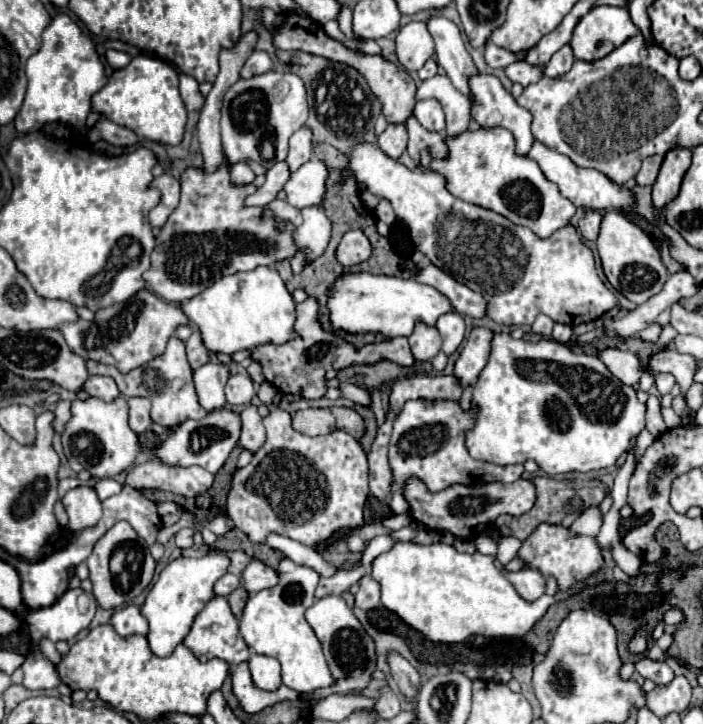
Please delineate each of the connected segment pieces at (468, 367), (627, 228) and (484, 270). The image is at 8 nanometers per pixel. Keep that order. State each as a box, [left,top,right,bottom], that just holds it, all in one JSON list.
[[453,327,495,387],[597,211,669,305],[343,143,617,327]]

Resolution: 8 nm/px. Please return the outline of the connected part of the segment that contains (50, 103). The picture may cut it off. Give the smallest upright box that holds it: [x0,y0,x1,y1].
[15,15,107,133]

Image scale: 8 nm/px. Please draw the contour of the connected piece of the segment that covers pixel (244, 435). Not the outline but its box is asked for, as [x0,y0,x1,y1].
[239,405,269,453]

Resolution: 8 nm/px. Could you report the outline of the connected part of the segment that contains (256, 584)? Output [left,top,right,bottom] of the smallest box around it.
[239,559,277,593]

